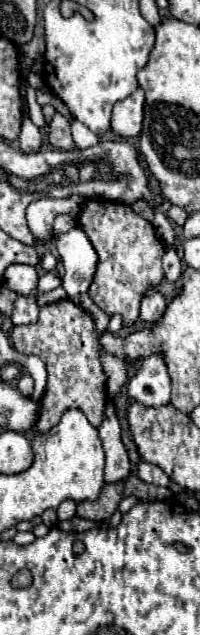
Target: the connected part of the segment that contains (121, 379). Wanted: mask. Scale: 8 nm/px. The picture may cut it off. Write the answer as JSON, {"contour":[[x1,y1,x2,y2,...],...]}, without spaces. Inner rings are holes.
{"contour":[[102,353,102,363,104,363,104,371,108,375,108,395,110,395,110,399,116,399,118,393,122,391,124,383,128,381,128,369,122,359,116,359,114,355,108,355,108,353]]}

